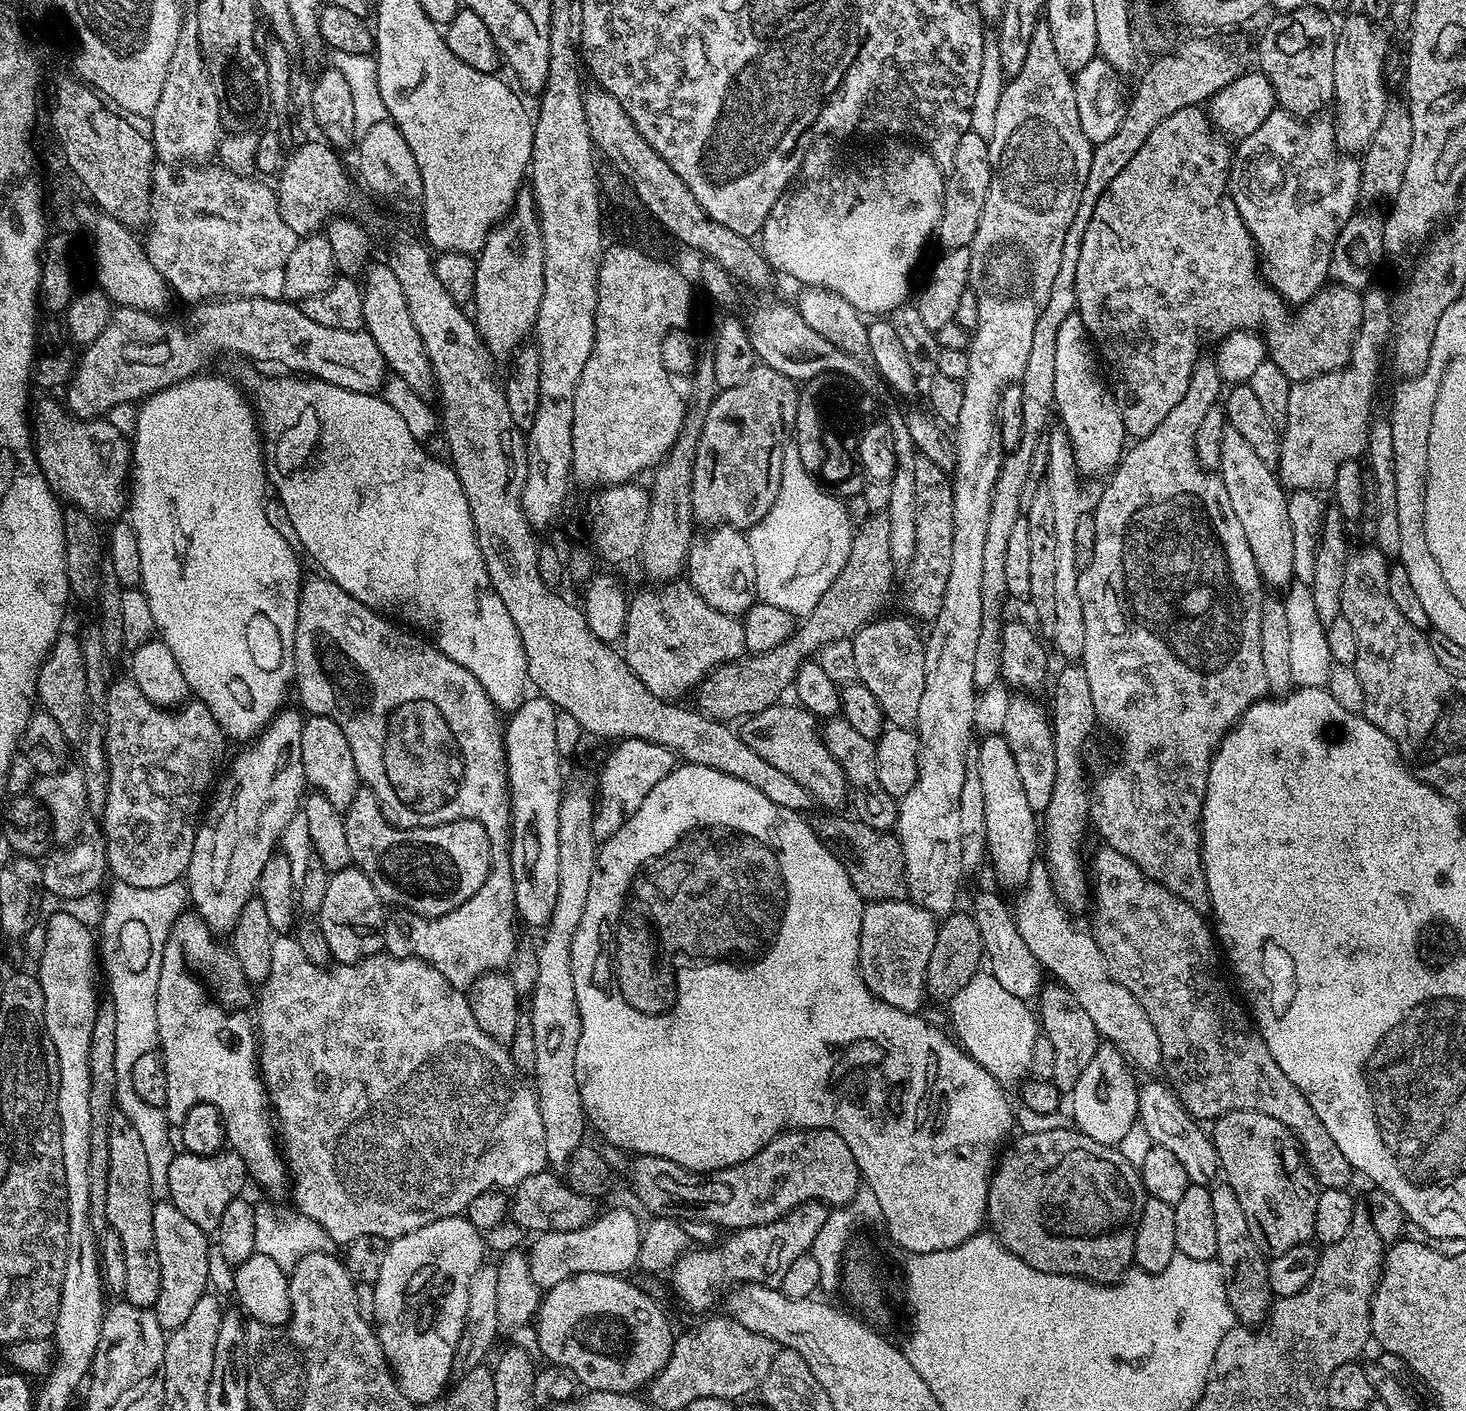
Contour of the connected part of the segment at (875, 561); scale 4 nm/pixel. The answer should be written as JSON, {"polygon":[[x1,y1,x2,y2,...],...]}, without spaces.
{"polygon":[[873,512,865,515,865,517,861,524,855,525,850,542,850,554,846,558,838,578,834,578,834,582,830,582,826,594,822,594,822,598,818,598,818,606,814,606,814,610,810,610,799,621,793,636,786,638,786,642,782,642,782,646,774,646,774,650,759,654,748,654,741,659,730,660,718,668,713,668,700,681,698,693,700,692,701,705,699,704,699,707,707,715,721,722,736,722,741,718,751,718,757,712,766,710,771,704,777,703,783,697,780,695,787,688,789,691,793,687,796,673,802,665,802,658,815,657,820,649,825,648,830,642,838,642,855,636,865,624,869,623,879,613,876,611,887,602,888,595,892,592,894,561,890,550,890,518,887,512]]}

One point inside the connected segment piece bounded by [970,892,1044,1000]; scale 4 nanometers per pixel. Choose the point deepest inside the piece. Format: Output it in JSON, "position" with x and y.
{"position":[1013,965]}

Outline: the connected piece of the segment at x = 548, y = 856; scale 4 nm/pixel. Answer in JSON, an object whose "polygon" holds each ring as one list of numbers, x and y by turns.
{"polygon":[[543,698,525,699,524,703,511,713,509,722,503,729,504,743,506,745,506,759,508,762,508,786,510,789,510,803,512,805,512,873,514,874,514,894,516,895,516,910,521,921,524,920,528,924,540,924,540,926,547,925,552,918,552,911,554,904,558,898,558,806,560,805,560,798,562,795,562,780,560,784,560,764,562,764,562,757,556,752,553,747,543,747,547,742,546,738,546,720,549,719,548,712,553,709,552,703]]}

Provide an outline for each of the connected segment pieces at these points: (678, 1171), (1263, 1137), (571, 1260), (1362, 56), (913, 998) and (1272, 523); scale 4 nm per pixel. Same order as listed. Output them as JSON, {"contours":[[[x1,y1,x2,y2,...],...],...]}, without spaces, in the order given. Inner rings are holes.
{"contours":[[[829,1128,785,1130,775,1136,762,1151,754,1154,754,1158,717,1172,690,1172,661,1156,637,1155,633,1160,636,1161,628,1172,632,1192,640,1199,642,1207,652,1211,653,1217,670,1216,681,1222,714,1224,721,1229,728,1228,727,1230,768,1224,806,1200,817,1199,829,1206,847,1205,851,1201,848,1199,855,1194,856,1187,861,1187,862,1184,854,1154,850,1154,850,1146,846,1146,846,1142,842,1142,837,1132],[700,1184,705,1184,708,1188,702,1189,699,1196,696,1191]],[[1248,1108,1217,1116,1211,1125,1210,1135,1219,1171,1234,1194,1238,1194,1238,1202,1246,1214,1246,1226,1250,1226,1250,1238,1254,1238,1258,1250,1271,1258,1290,1250,1290,1246,1309,1243,1314,1237,1314,1210,1318,1210,1322,1189,1316,1183,1316,1176,1308,1166,1296,1135,1278,1122,1278,1118,1265,1112,1252,1112]],[[614,1208,578,1230,539,1233,526,1254,531,1277,542,1290,547,1290,578,1273,627,1273,624,1271,639,1261,641,1231,640,1221,628,1209]],[[1363,14,1348,16,1339,25,1334,50,1334,109,1336,126,1335,145,1344,150,1363,151,1372,139,1374,130,1382,122,1382,114,1388,105,1384,84,1384,55,1388,52,1388,40,1376,32,1377,25],[1370,90,1370,104,1368,104]],[[874,900,865,903,862,914,862,930,860,931,860,973,866,982,866,986,880,1000,902,1010,903,1012,919,1013,920,1003,926,1000,926,989,924,987,924,975,926,966,930,962,930,950,934,950,936,941,936,929,938,927,937,917,906,900]],[[1225,427,1224,440,1221,442,1221,456,1218,474,1226,486,1226,494,1230,494,1230,506,1234,514,1238,514,1238,522,1242,522,1242,530,1246,534,1246,542,1250,542,1250,554,1254,554,1254,562,1260,571,1260,579,1265,585,1283,589,1292,583,1294,577,1294,534,1290,530,1290,514,1288,513,1288,496,1282,487,1277,473,1269,465,1254,454,1250,442,1238,434,1238,430]]]}

